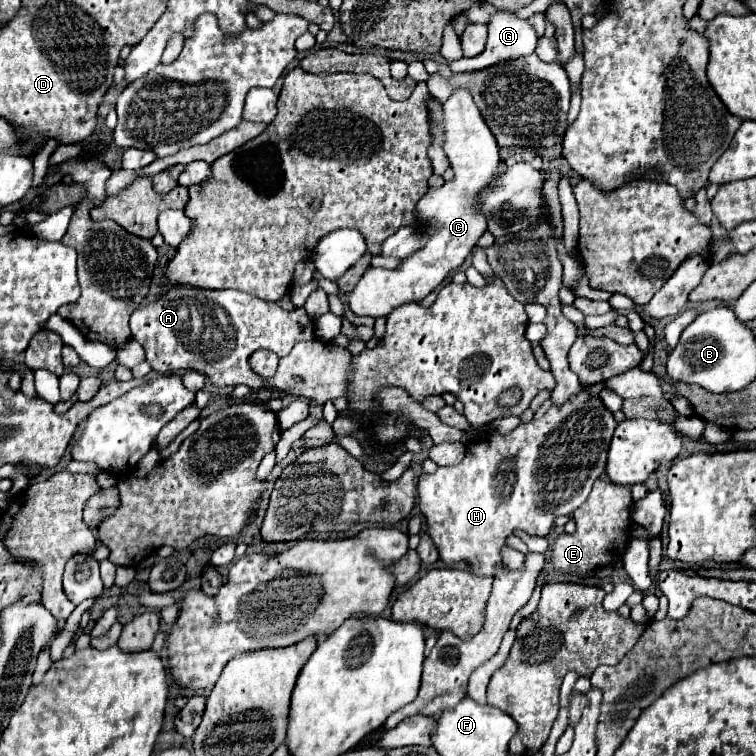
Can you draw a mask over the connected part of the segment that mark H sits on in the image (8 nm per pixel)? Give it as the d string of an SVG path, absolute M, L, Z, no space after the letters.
M588 386L564 404L552 404L542 418L534 418L516 426L508 434L492 434L486 440L468 444L466 456L456 466L442 466L434 474L420 474L418 478L418 506L428 524L428 534L440 550L444 562L466 560L472 564L470 572L494 576L496 566L502 564L500 550L506 546L506 536L516 528L546 536L552 522L560 514L572 514L590 494L592 484L600 478L606 466L606 454L616 428L614 414L602 404L600 396L592 396Z

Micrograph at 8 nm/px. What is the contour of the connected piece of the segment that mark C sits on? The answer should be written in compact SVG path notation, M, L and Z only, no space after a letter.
M468 88L452 90L450 98L442 102L442 128L444 128L444 144L442 150L450 160L450 168L454 170L454 178L444 182L440 188L430 188L416 204L416 224L434 226L428 234L424 248L416 250L408 258L400 262L398 268L368 268L362 280L356 284L352 292L342 292L335 283L324 278L317 270L313 279L318 281L318 288L322 288L328 295L340 296L348 300L350 308L358 316L386 316L392 308L418 302L426 294L430 294L452 268L458 268L466 256L474 250L478 238L486 232L488 222L486 214L480 208L480 192L488 188L496 176L496 168L500 164L498 146L484 124L480 110L476 108L472 94Z

